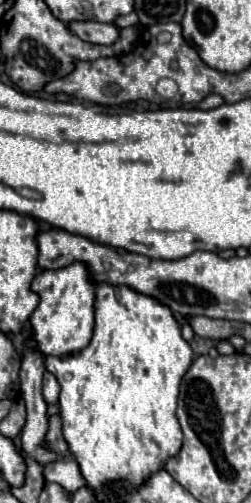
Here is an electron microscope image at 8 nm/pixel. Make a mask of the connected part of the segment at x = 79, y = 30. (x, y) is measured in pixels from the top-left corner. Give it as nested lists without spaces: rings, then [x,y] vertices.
[[[67,22],[69,30],[77,34],[81,40],[91,44],[113,44],[119,38],[119,28],[113,24],[101,24],[101,22]]]

